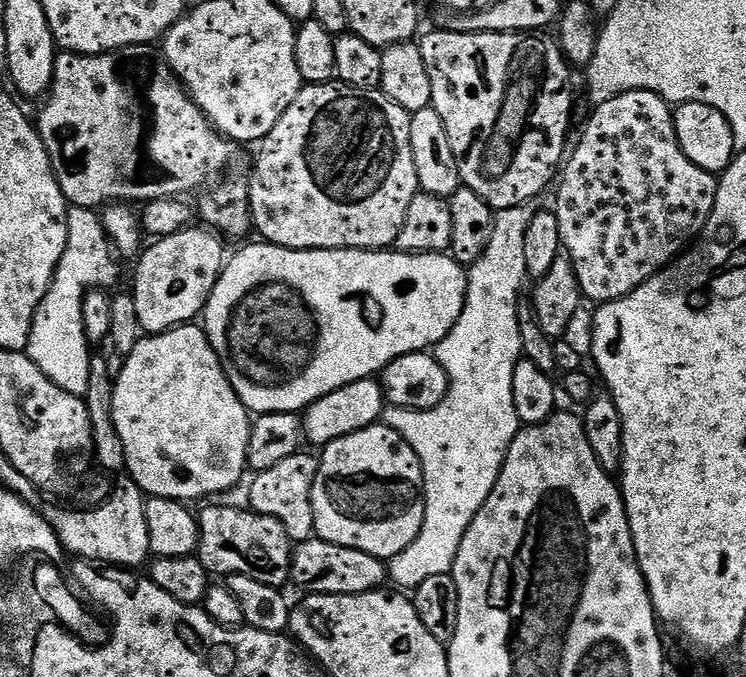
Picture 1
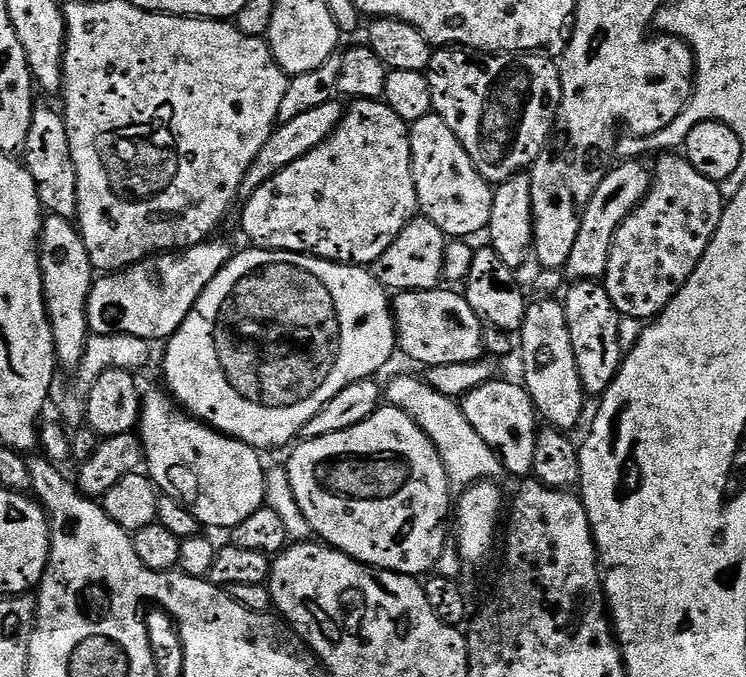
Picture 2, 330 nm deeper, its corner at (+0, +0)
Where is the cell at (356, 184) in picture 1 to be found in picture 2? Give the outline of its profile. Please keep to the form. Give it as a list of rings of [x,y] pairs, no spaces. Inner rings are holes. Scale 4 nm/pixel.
[[[383,99],[378,100],[353,100],[347,105],[344,117],[340,119],[340,125],[332,131],[330,138],[322,142],[310,154],[290,162],[282,171],[268,180],[253,196],[247,197],[244,203],[244,232],[249,236],[251,243],[258,248],[271,248],[274,252],[302,252],[309,256],[316,256],[320,260],[330,260],[333,264],[350,264],[353,266],[371,266],[386,251],[386,246],[398,238],[398,234],[405,228],[409,220],[417,215],[416,187],[414,186],[414,174],[412,173],[412,137],[410,126]]]

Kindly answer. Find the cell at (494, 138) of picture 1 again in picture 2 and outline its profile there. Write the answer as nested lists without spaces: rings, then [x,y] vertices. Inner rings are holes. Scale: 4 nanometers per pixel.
[[[436,50],[432,53],[426,75],[430,82],[432,112],[450,126],[484,180],[497,186],[531,169],[540,151],[548,145],[548,138],[556,125],[556,112],[560,108],[562,82],[555,59],[547,60],[539,51],[473,54],[468,50]]]

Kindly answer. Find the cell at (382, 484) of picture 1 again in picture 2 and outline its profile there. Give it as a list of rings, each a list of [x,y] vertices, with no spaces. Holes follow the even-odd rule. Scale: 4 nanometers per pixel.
[[[381,406],[377,408],[373,416],[358,422],[358,426],[350,426],[350,430],[342,430],[338,434],[326,434],[322,438],[297,443],[292,450],[292,457],[286,461],[286,467],[290,474],[290,486],[294,486],[292,498],[300,507],[300,513],[306,518],[306,522],[310,522],[313,533],[329,548],[336,548],[339,552],[345,552],[347,556],[361,560],[369,568],[383,568],[385,572],[401,572],[404,576],[420,578],[435,569],[446,547],[444,535],[447,532],[449,535],[450,532],[449,525],[448,528],[444,525],[444,519],[447,516],[449,519],[450,516],[450,500],[448,504],[450,485],[444,463],[434,446],[434,442],[430,442],[430,438],[416,425],[414,418],[410,418],[400,408]]]

